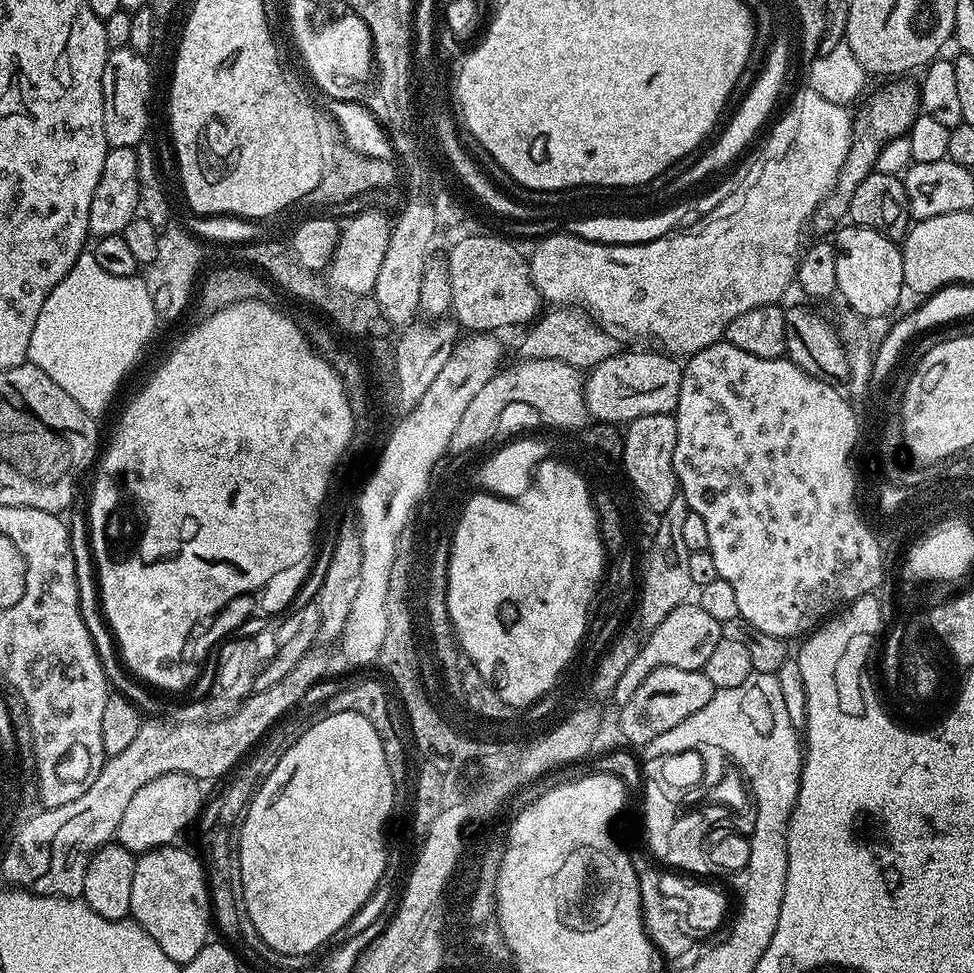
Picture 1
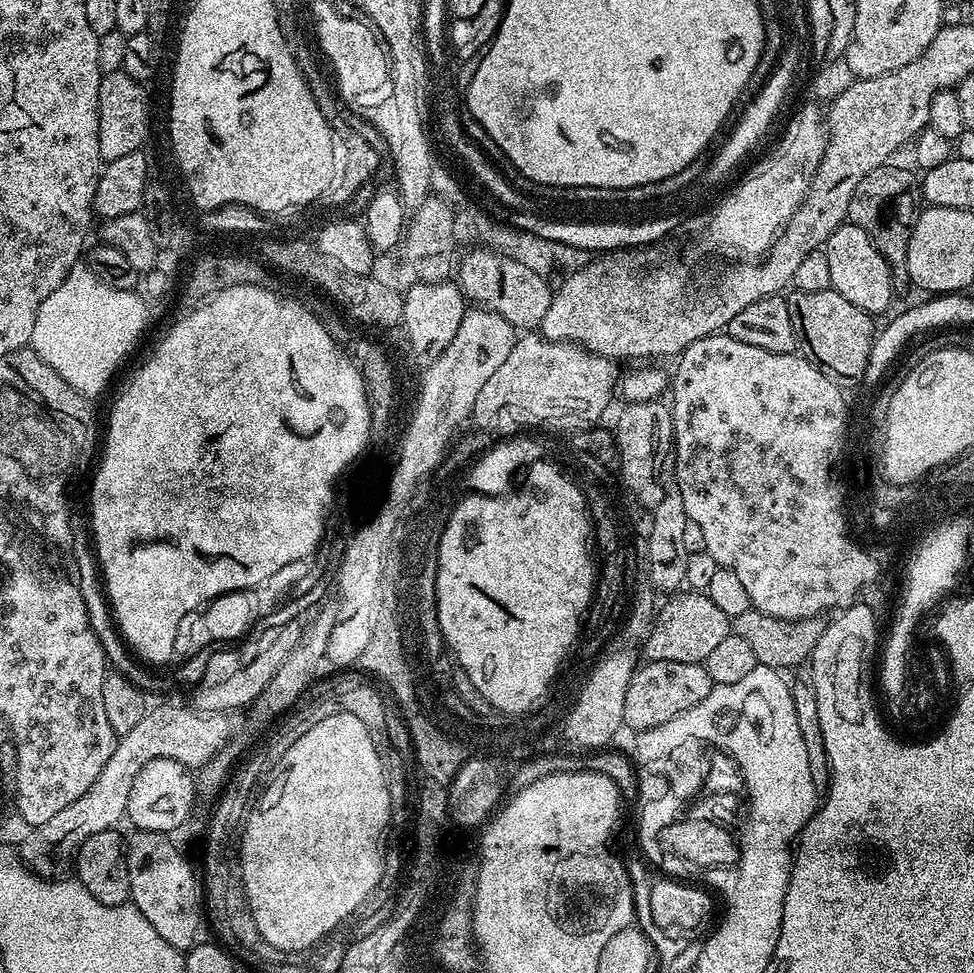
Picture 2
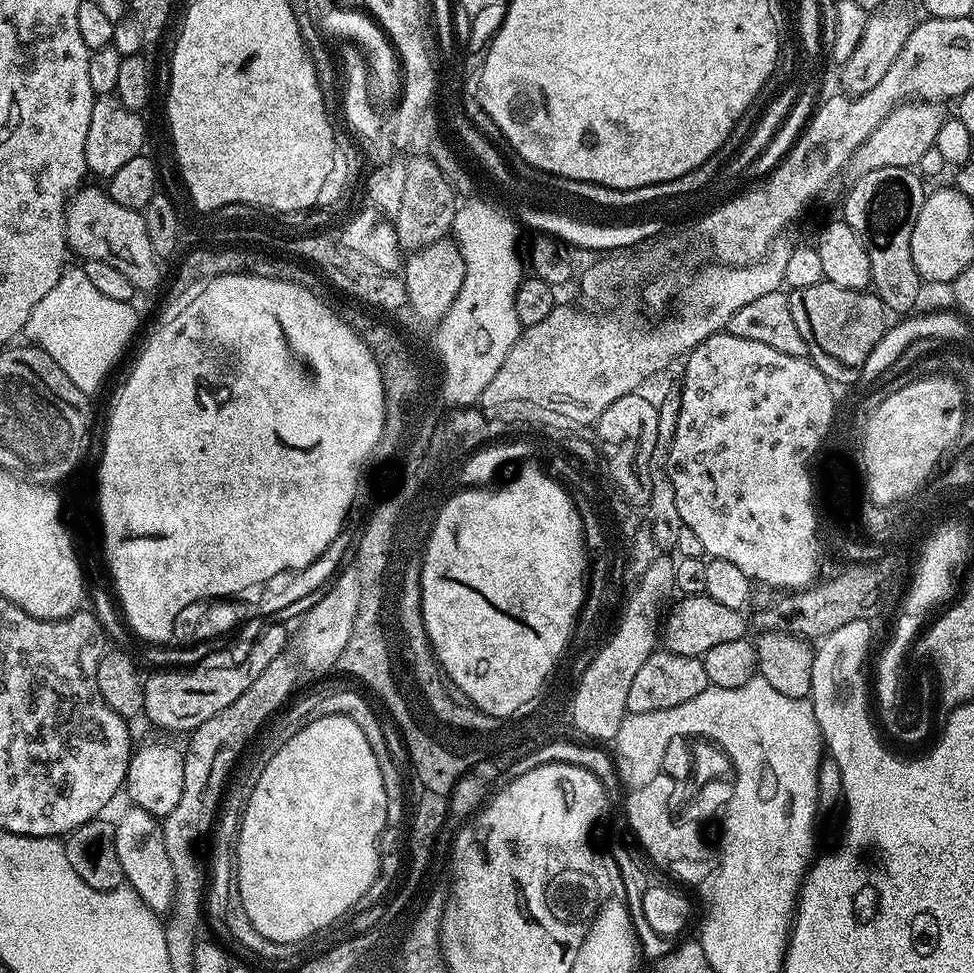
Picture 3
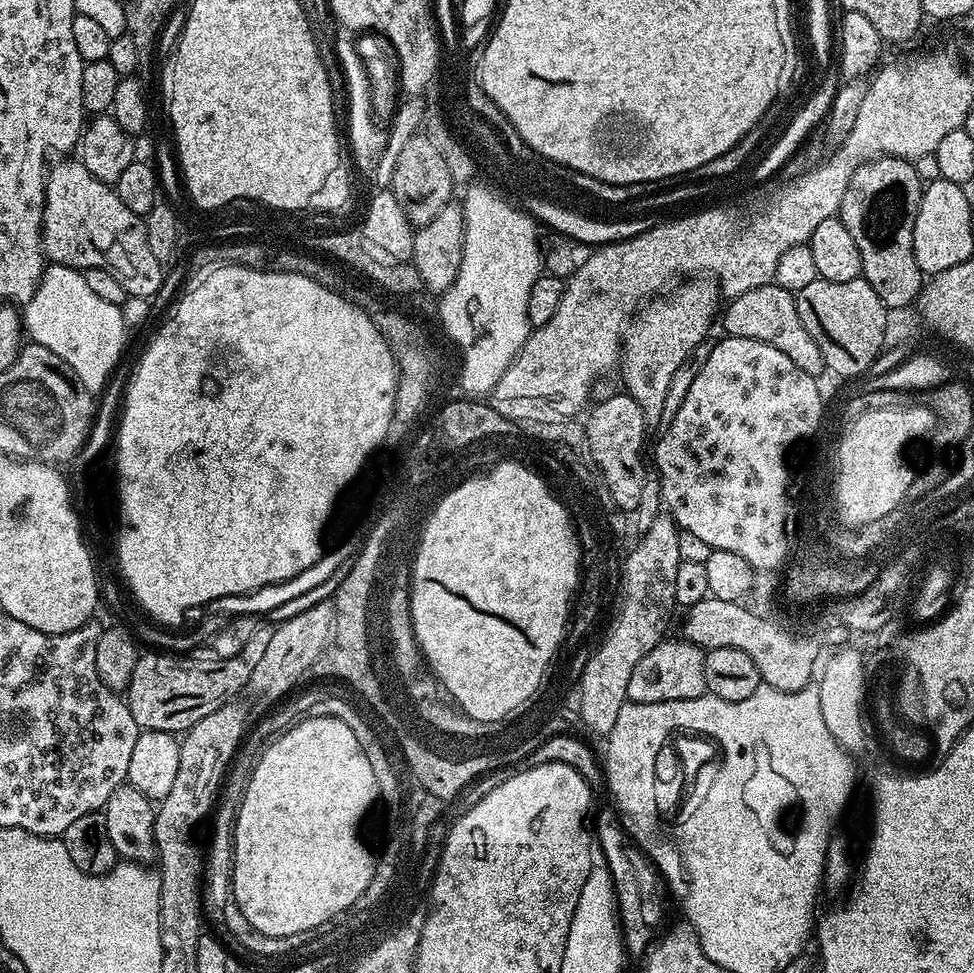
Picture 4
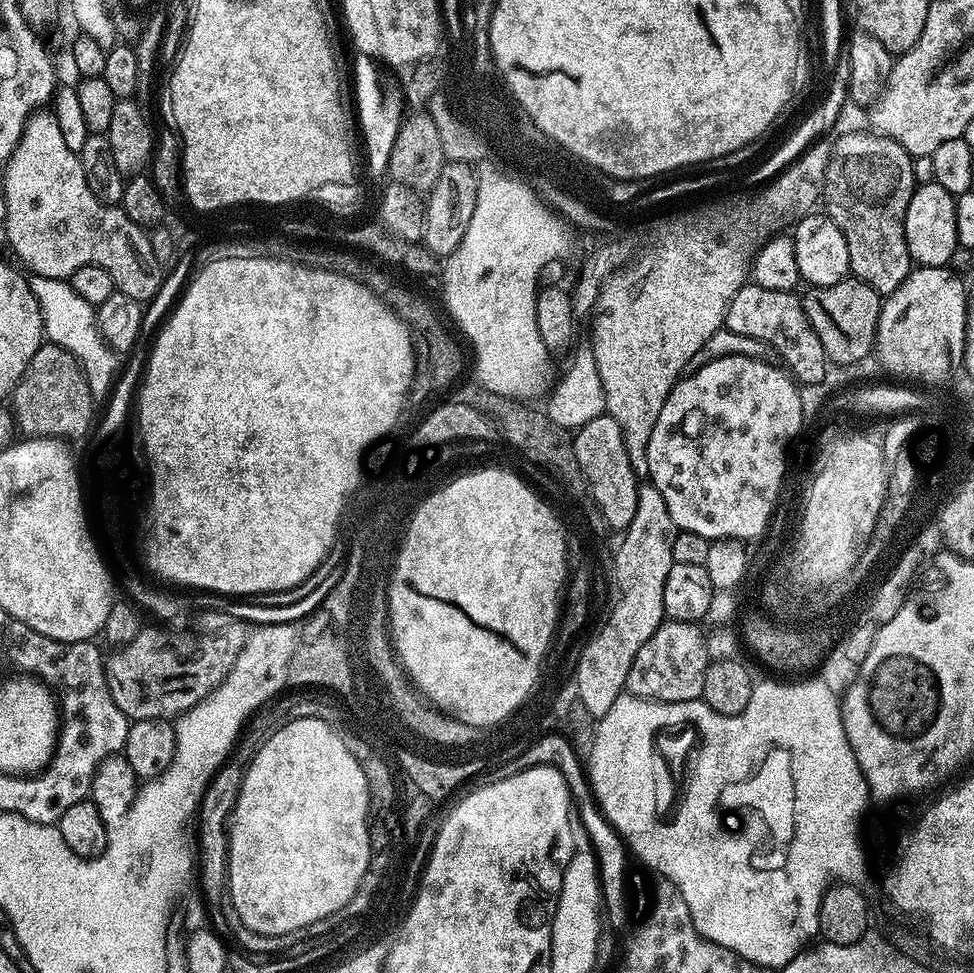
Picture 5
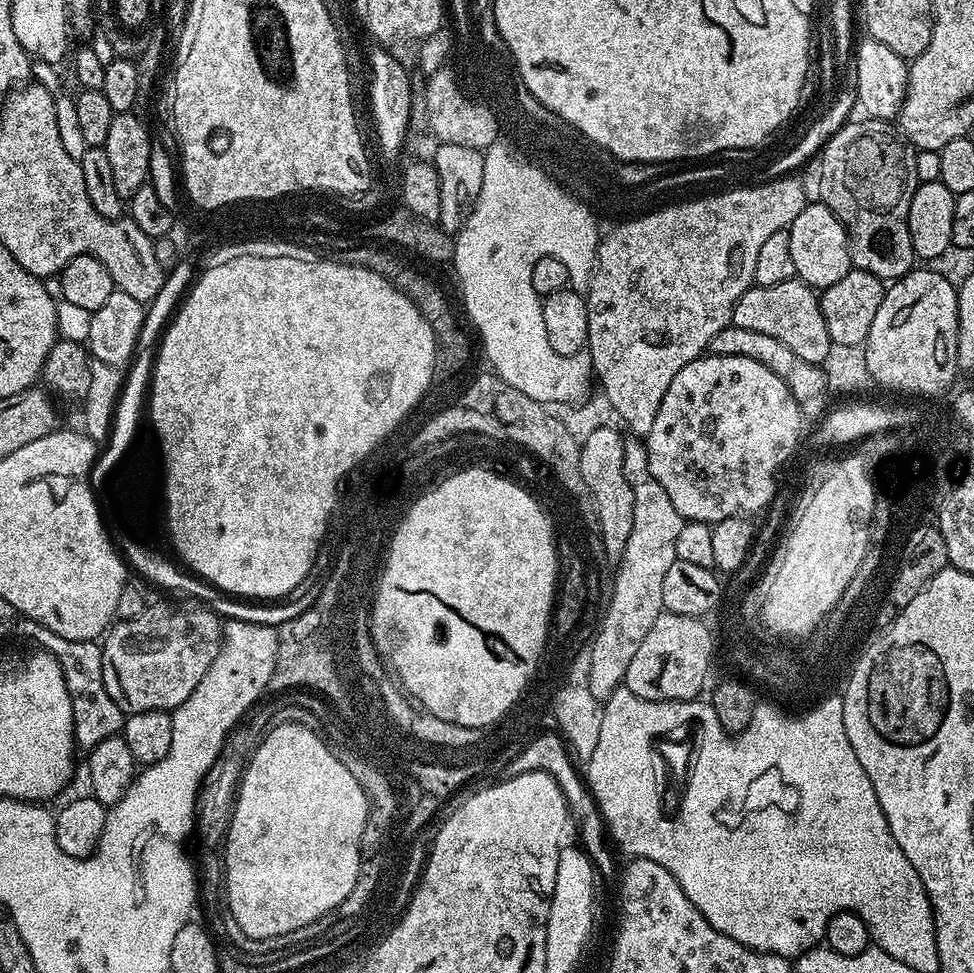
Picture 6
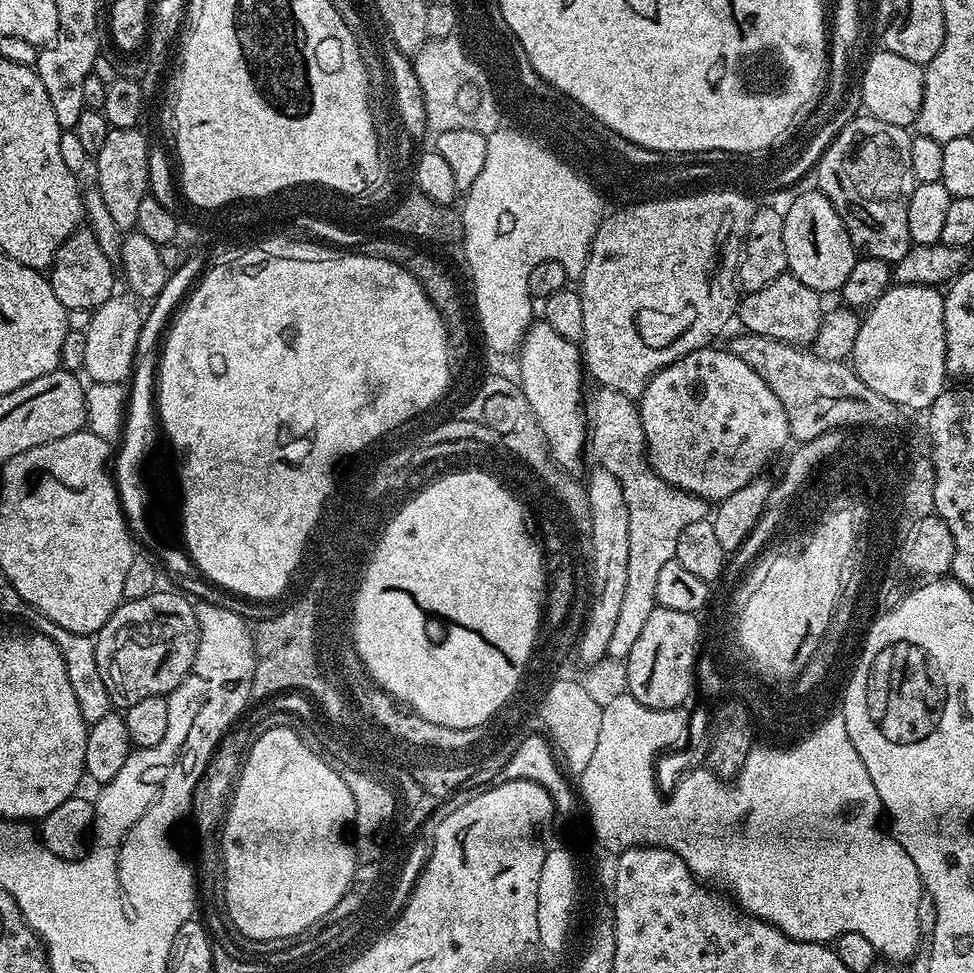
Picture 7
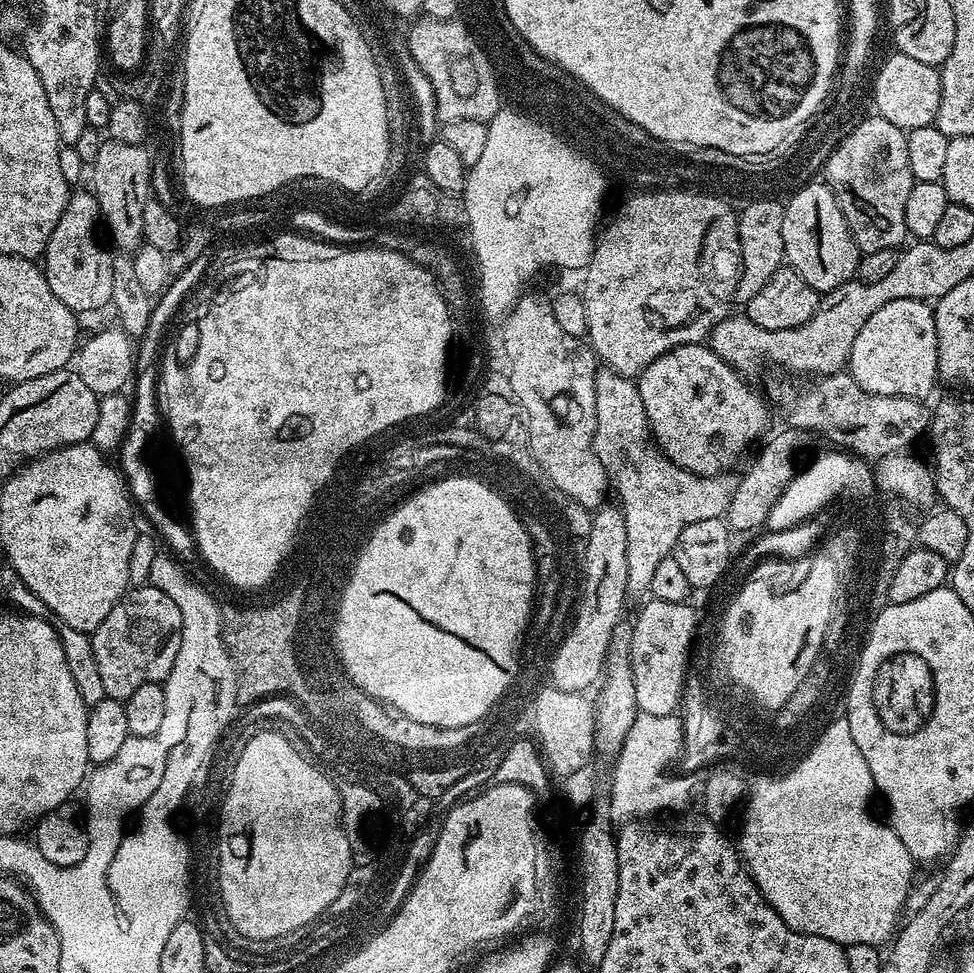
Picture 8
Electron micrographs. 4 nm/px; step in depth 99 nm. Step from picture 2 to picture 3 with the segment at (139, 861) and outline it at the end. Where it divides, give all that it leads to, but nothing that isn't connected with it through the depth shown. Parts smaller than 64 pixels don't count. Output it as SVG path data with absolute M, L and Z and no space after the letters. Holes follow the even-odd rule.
M135 806L121 814L120 820L115 821L116 833L114 834L114 846L118 850L118 862L122 862L122 870L127 887L135 889L150 910L157 914L168 914L172 911L172 903L176 901L176 875L174 866L170 864L170 854L166 854L166 842L164 841L164 826L157 817Z

